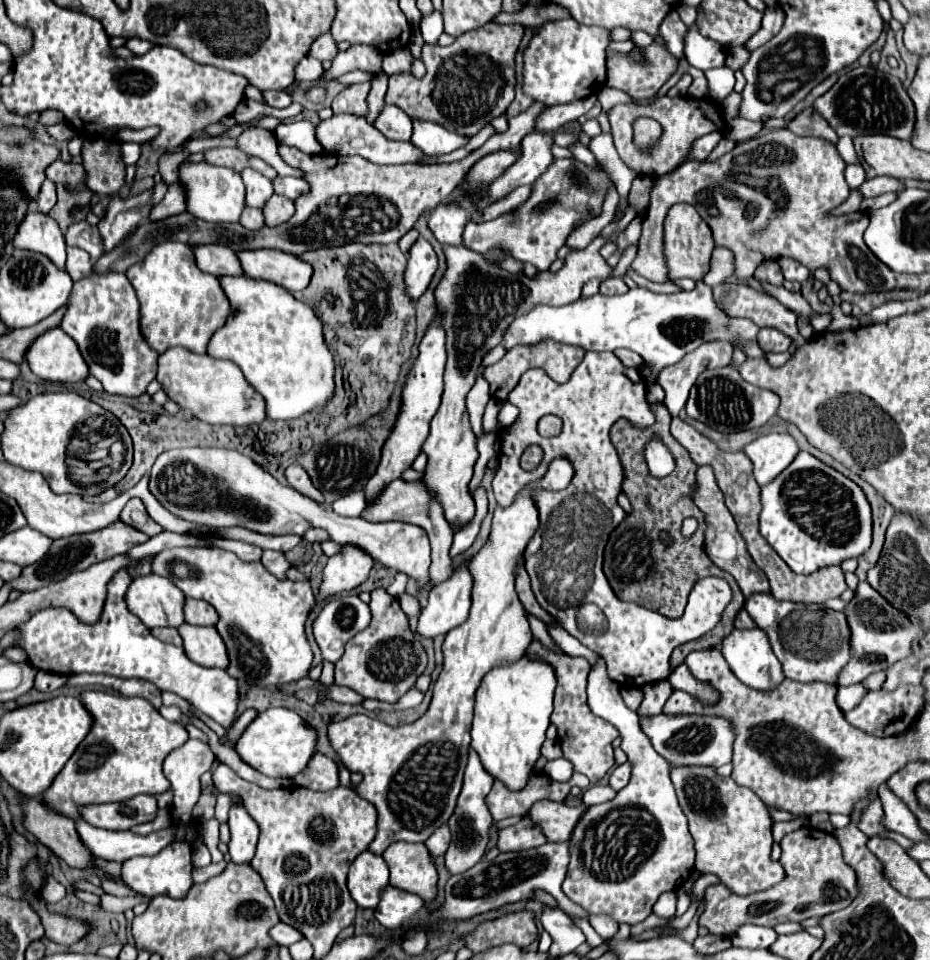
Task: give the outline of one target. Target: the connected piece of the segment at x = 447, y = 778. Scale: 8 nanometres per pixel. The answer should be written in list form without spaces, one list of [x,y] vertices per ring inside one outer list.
[[[527,487],[511,507],[497,505],[493,511],[493,527],[485,547],[467,563],[469,573],[473,575],[473,605],[469,619],[447,633],[443,643],[443,671],[435,681],[433,699],[423,717],[415,723],[391,727],[379,719],[369,715],[351,715],[341,721],[333,721],[329,725],[329,739],[341,761],[351,773],[361,773],[363,781],[355,787],[357,795],[367,799],[377,809],[377,835],[373,843],[367,847],[371,853],[381,855],[391,843],[407,841],[421,843],[425,841],[437,827],[449,821],[453,815],[461,785],[463,771],[469,757],[471,743],[471,721],[473,721],[473,705],[475,693],[481,685],[481,679],[491,671],[491,667],[499,667],[503,663],[513,663],[523,657],[531,637],[531,629],[527,623],[527,613],[515,593],[515,567],[523,561],[523,549],[527,541],[539,527],[537,509],[531,501],[531,489]]]

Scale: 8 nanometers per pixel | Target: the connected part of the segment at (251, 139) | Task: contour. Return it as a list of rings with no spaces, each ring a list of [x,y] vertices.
[[[249,129],[245,133],[239,135],[237,139],[237,147],[241,151],[245,151],[247,155],[253,155],[253,157],[259,157],[263,159],[265,163],[269,163],[279,175],[293,175],[293,177],[301,177],[301,173],[293,167],[287,167],[287,163],[279,157],[277,153],[277,139],[275,139],[275,133],[273,131],[267,131],[267,129]]]

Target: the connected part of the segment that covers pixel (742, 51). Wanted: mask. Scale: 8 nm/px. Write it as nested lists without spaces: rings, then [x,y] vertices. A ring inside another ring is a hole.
[[[742,45],[732,47],[727,52],[725,65],[734,71],[737,71],[741,69],[741,67],[743,67],[743,65],[747,62],[749,55],[751,55],[751,52],[747,51],[747,49],[745,49],[745,47]]]

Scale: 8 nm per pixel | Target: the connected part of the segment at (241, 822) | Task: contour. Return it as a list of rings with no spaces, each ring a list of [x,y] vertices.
[[[237,805],[229,811],[229,829],[231,829],[231,841],[229,841],[229,855],[233,863],[249,863],[255,855],[259,829],[253,819],[249,819],[249,813],[243,805]]]

